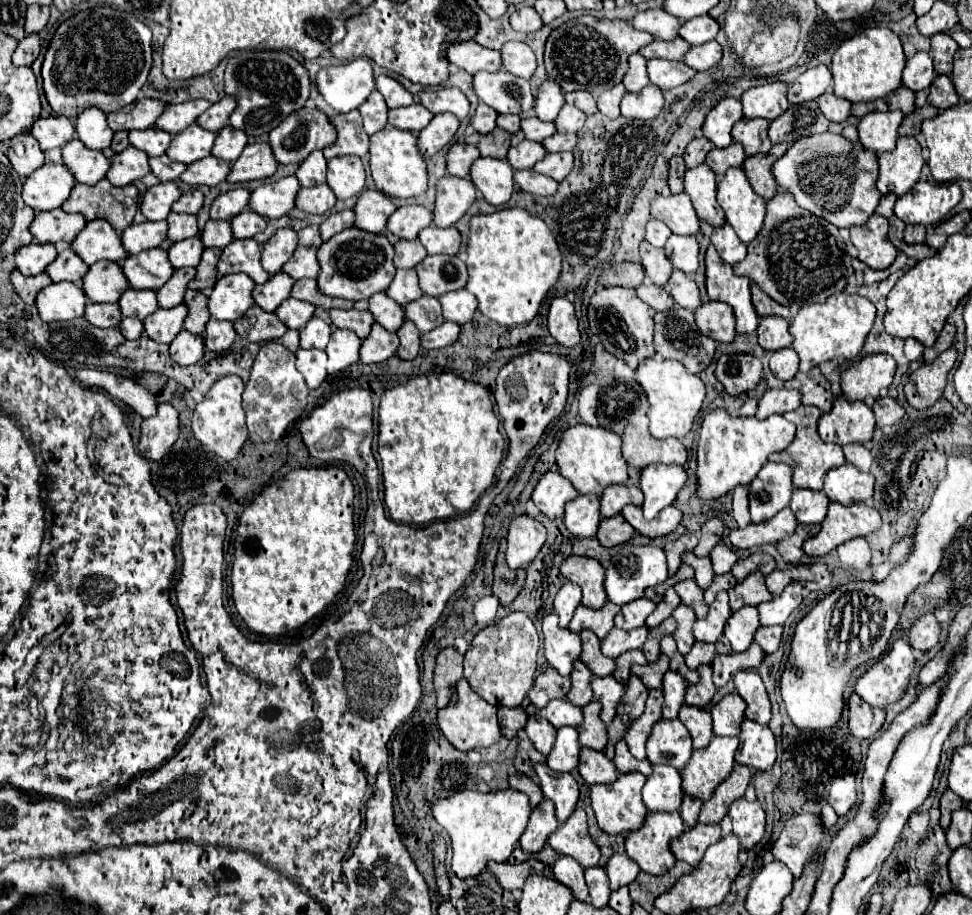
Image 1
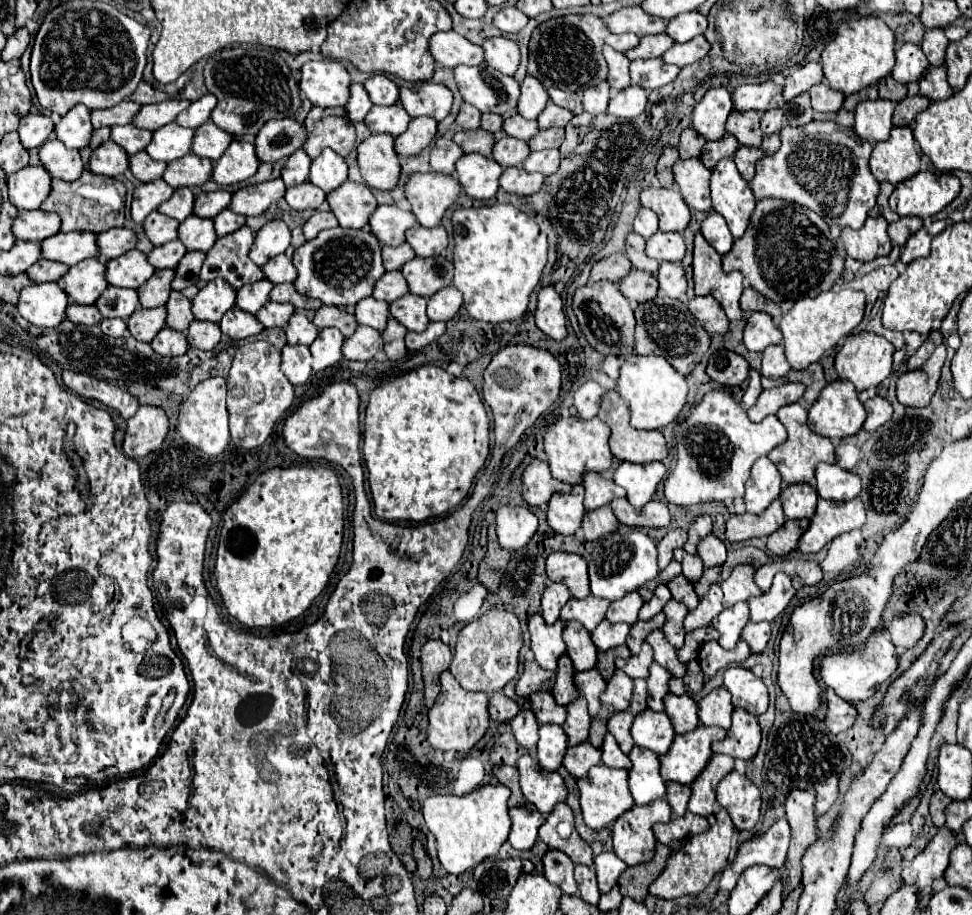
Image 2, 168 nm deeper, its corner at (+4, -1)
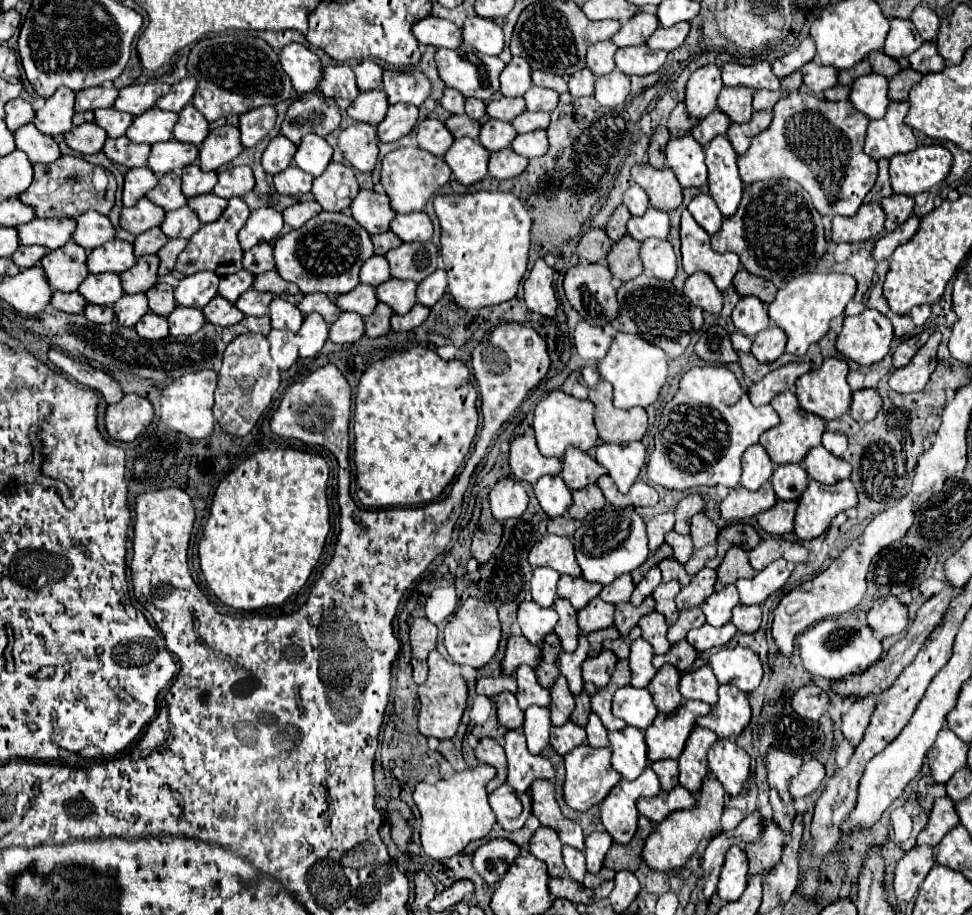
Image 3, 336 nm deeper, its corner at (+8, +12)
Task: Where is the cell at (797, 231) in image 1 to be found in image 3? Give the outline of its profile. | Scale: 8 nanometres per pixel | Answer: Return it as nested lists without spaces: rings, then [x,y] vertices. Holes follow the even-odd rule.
[[[784,178],[744,186],[736,214],[724,218],[720,232],[712,236],[712,248],[720,254],[738,254],[742,266],[754,276],[786,282],[792,276],[816,270],[828,250],[828,240],[824,236],[822,214],[812,206],[810,194],[800,184]]]

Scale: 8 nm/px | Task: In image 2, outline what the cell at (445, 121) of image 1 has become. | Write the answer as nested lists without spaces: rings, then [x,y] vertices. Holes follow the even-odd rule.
[[[416,117],[410,121],[408,129],[394,139],[396,153],[402,157],[418,155],[436,137],[436,121],[432,117]]]

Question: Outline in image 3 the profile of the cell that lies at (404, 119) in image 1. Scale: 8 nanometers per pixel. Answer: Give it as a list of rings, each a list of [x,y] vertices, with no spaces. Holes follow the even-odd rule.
[[[370,90],[370,92],[360,92],[360,98],[356,98],[348,106],[348,116],[358,120],[358,122],[368,122],[368,124],[380,124],[388,112],[388,96],[384,90]]]

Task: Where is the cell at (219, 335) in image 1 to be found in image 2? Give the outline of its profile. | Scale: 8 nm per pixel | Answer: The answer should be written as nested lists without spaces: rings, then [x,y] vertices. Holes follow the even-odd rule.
[[[192,321],[188,327],[188,345],[202,349],[202,351],[212,351],[218,341],[220,341],[220,327],[216,323],[208,323],[208,321]]]

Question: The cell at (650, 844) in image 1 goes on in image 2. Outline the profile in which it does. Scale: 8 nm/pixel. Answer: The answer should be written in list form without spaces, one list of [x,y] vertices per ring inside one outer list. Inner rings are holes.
[[[666,799],[652,805],[634,805],[628,813],[622,813],[612,823],[614,853],[626,865],[640,865],[654,855],[656,837],[652,833],[654,823],[666,823],[672,817],[672,809]]]

